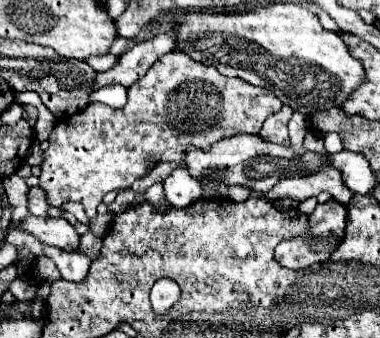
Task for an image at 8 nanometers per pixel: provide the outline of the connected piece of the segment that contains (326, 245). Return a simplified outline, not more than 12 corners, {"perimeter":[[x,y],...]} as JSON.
{"perimeter":[[318,205],[310,231],[276,247],[276,261],[306,269],[326,261],[344,239],[346,211]]}

